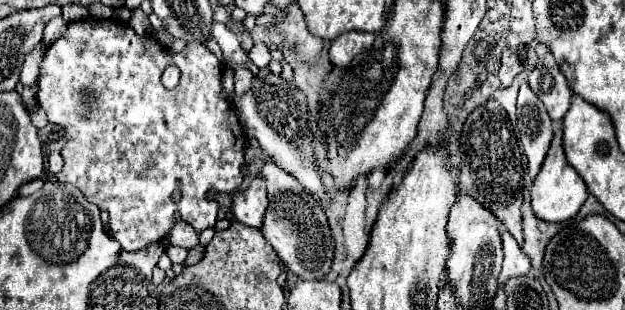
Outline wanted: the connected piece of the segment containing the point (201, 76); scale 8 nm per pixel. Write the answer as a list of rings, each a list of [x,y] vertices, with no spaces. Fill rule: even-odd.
[[[86,18],[86,20],[78,20],[72,22],[68,26],[66,36],[62,36],[60,40],[56,40],[44,56],[42,62],[42,70],[40,70],[40,78],[38,78],[38,92],[36,92],[36,100],[38,104],[44,108],[44,112],[48,114],[48,122],[64,126],[66,128],[66,136],[68,136],[68,144],[62,150],[62,158],[64,158],[64,168],[56,174],[56,178],[64,184],[72,184],[76,186],[88,202],[96,204],[100,210],[106,210],[110,216],[108,228],[112,238],[128,252],[136,252],[142,250],[154,242],[162,242],[166,238],[166,234],[170,232],[170,228],[182,220],[186,224],[190,224],[196,232],[202,232],[206,228],[212,228],[216,224],[216,214],[218,214],[218,202],[216,196],[218,194],[232,194],[234,190],[238,190],[238,186],[244,180],[242,174],[242,164],[244,164],[244,148],[246,148],[246,136],[238,124],[236,112],[232,108],[232,104],[228,104],[222,98],[222,64],[216,60],[216,56],[206,48],[200,46],[198,42],[188,44],[182,52],[170,52],[168,48],[160,46],[154,38],[146,36],[146,34],[136,34],[134,28],[130,24],[124,22],[116,22],[116,20],[96,20],[96,18]],[[176,64],[182,72],[180,76],[180,84],[172,90],[164,88],[160,82],[160,76],[164,72],[166,66]],[[180,190],[180,200],[174,202],[172,194]]]

